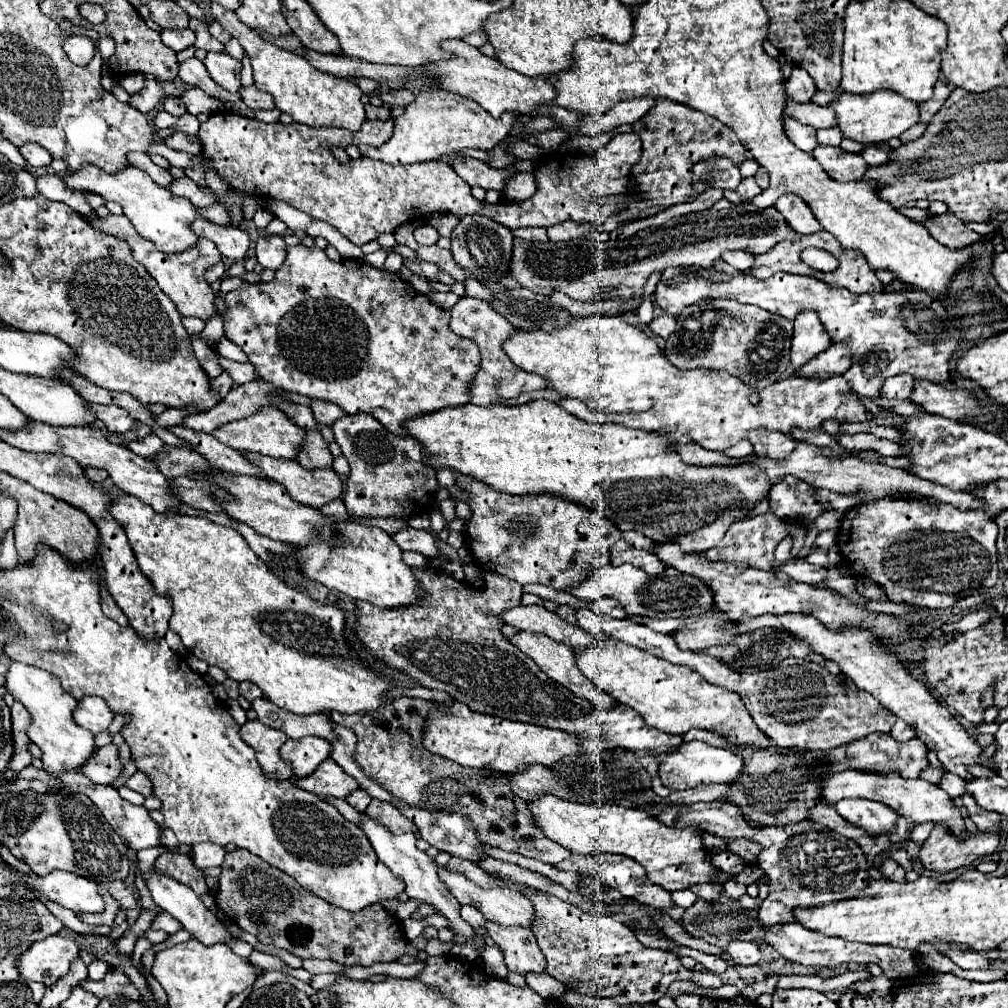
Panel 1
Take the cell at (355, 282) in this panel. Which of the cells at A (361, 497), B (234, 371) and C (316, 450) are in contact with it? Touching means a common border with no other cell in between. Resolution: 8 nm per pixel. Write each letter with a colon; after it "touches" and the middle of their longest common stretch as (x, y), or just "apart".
A: touches (378, 421)
B: touches (253, 366)
C: apart

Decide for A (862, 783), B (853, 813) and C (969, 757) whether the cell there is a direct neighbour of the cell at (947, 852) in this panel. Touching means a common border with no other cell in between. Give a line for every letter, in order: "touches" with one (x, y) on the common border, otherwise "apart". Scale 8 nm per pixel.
A: touches (952, 833)
B: apart
C: apart

